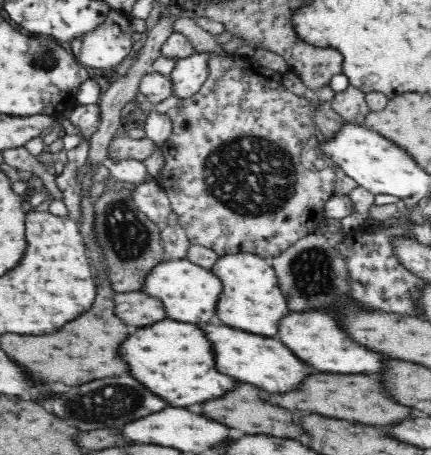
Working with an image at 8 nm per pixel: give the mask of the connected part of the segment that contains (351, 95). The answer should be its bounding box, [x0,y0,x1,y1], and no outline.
[329,84,371,127]

